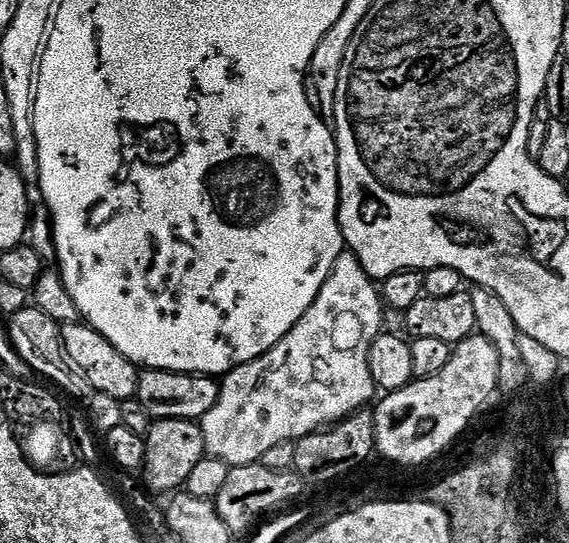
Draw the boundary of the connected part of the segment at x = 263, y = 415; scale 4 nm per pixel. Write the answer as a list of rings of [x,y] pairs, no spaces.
[[[345,251],[339,256],[337,263],[333,263],[333,271],[325,279],[325,283],[321,287],[317,299],[313,299],[309,311],[305,311],[305,315],[301,315],[301,319],[289,331],[289,335],[281,338],[265,355],[261,355],[257,359],[253,359],[249,363],[237,367],[233,372],[226,374],[222,378],[217,403],[201,419],[203,426],[203,448],[206,456],[221,459],[226,465],[232,467],[236,465],[257,465],[262,462],[265,451],[277,447],[277,443],[300,441],[301,438],[344,421],[352,413],[358,413],[364,407],[370,406],[376,400],[377,390],[369,371],[369,347],[379,338],[379,334],[384,328],[384,312],[384,300],[380,290],[377,288],[376,282],[363,270],[357,258],[350,251]]]

